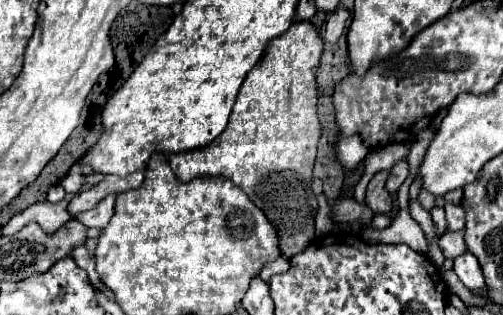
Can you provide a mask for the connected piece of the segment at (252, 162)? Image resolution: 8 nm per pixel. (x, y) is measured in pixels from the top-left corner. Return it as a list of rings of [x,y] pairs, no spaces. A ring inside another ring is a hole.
[[[294,21],[288,31],[280,37],[274,37],[260,61],[246,75],[236,105],[232,109],[228,127],[206,147],[170,155],[170,167],[180,181],[192,181],[196,177],[230,177],[236,185],[244,189],[244,193],[258,205],[270,223],[278,229],[280,235],[280,251],[286,259],[304,251],[314,239],[314,217],[318,213],[318,199],[312,193],[312,169],[316,157],[316,143],[320,139],[320,123],[316,115],[318,89],[316,89],[316,73],[320,67],[320,55],[324,49],[324,41],[320,39],[316,27],[310,21]]]

